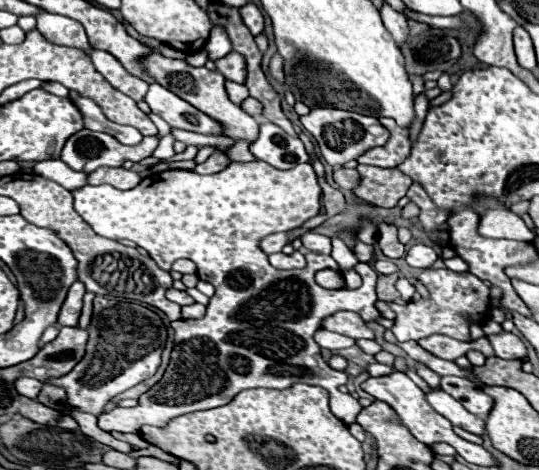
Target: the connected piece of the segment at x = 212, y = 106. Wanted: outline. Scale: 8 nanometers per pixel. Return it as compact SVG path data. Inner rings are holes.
M151 52L145 60L143 60L143 68L147 74L151 74L161 86L165 86L167 90L171 90L173 94L177 94L179 98L183 98L185 102L193 104L197 110L201 110L203 114L209 114L209 118L213 118L215 122L223 122L223 136L231 138L231 140L245 140L249 144L253 144L257 140L257 130L259 124L255 118L251 118L249 114L245 114L241 110L241 106L233 104L225 92L225 78L215 72L215 70L207 70L203 68L193 68L189 64L185 64L183 60L173 60L173 58L165 58L161 54Z

